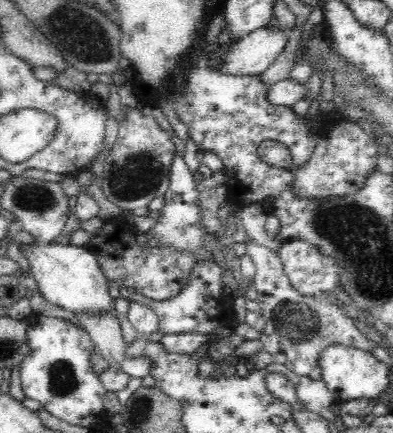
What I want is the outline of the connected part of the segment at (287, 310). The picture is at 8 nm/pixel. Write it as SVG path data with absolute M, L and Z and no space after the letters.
M249 240L245 245L247 254L256 267L253 283L258 292L257 303L266 320L259 339L265 351L272 355L272 361L290 368L296 375L308 376L318 365L320 351L330 345L345 345L367 352L377 346L356 328L352 318L338 306L328 302L328 299L302 296L300 292L296 292L284 275L282 262L275 251Z

